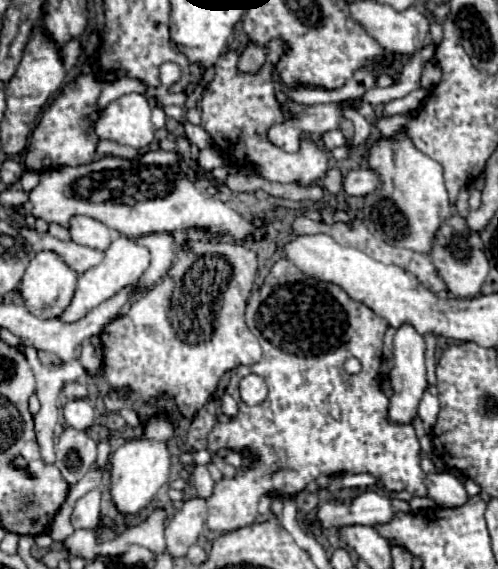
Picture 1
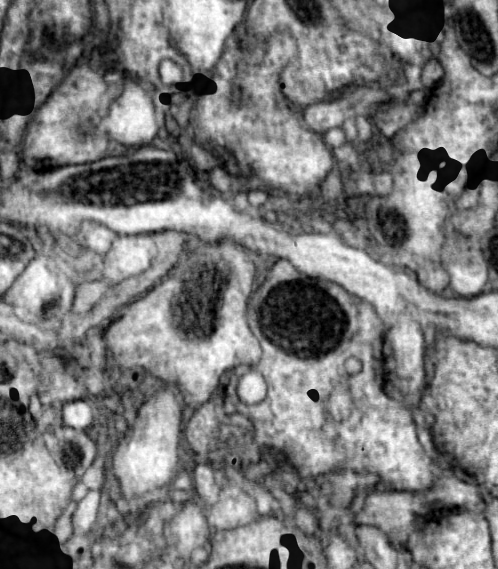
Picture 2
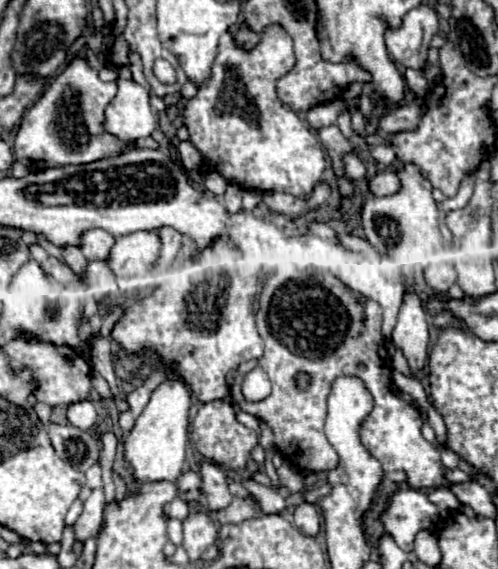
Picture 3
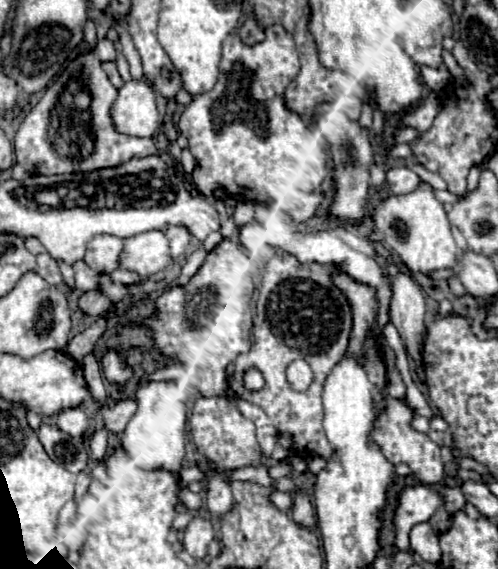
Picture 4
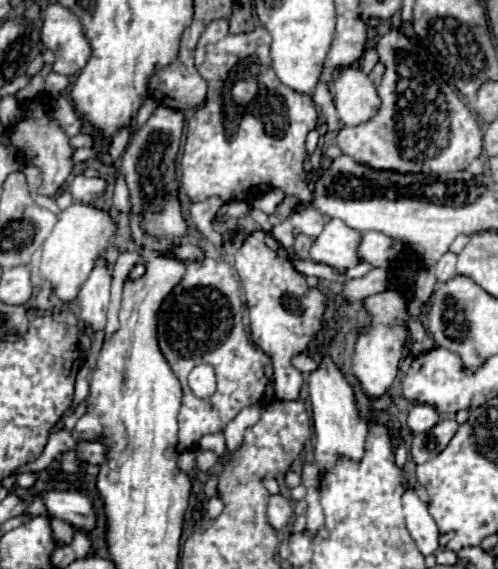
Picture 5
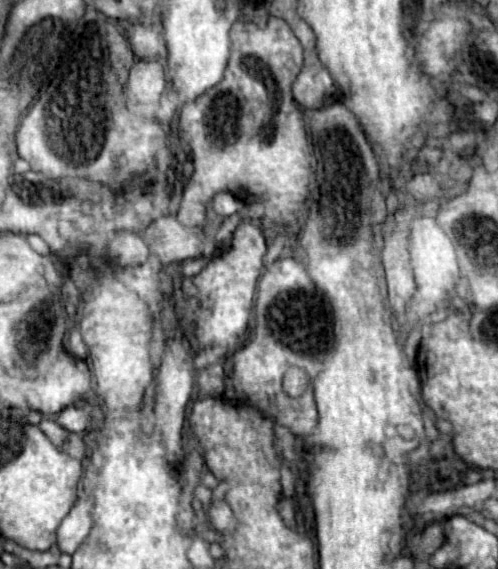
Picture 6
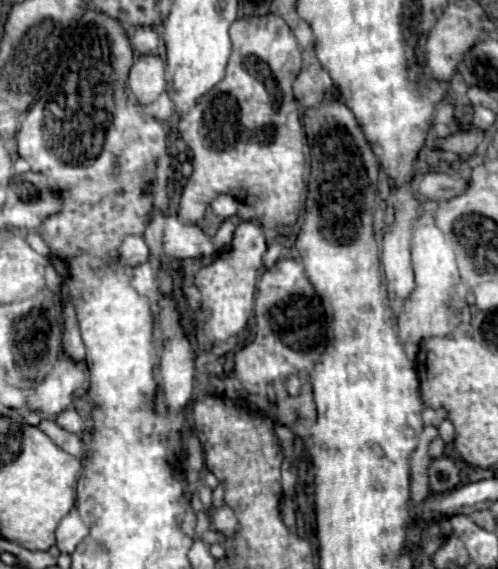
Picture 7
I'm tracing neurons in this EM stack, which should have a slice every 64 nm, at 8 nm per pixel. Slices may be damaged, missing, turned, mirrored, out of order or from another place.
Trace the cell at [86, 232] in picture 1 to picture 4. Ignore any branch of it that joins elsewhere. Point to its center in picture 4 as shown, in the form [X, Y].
[104, 255]

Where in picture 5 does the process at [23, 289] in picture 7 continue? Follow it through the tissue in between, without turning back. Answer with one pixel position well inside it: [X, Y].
[497, 267]

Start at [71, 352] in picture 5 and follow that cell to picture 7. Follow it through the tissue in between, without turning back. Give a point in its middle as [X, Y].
[496, 426]

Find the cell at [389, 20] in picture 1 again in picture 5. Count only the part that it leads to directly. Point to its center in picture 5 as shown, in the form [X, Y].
[61, 34]

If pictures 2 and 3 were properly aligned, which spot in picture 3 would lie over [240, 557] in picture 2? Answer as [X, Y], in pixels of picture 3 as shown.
[246, 556]

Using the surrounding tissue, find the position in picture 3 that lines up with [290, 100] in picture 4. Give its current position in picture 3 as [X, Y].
[287, 96]

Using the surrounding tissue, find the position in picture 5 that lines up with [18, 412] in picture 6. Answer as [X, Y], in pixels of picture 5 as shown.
[479, 412]

